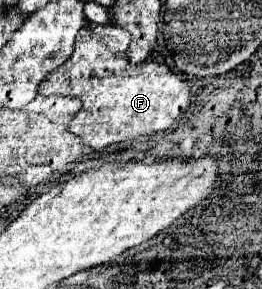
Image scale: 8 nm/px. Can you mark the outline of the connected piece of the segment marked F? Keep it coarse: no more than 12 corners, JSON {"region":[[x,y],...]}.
{"region":[[87,22],[39,94],[83,102],[93,150],[171,128],[189,106],[167,64],[129,32]]}

